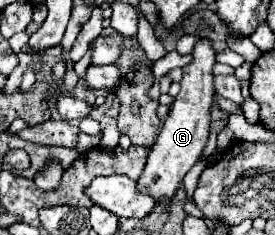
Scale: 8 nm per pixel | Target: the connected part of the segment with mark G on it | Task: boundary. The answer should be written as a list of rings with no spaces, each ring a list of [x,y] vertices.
[[[206,38],[200,40],[196,44],[192,56],[194,56],[194,60],[184,68],[184,78],[180,82],[182,90],[174,98],[174,104],[170,106],[170,114],[148,156],[144,174],[142,174],[142,178],[138,178],[138,190],[154,196],[156,202],[164,200],[166,204],[170,204],[170,198],[174,196],[176,188],[182,184],[182,178],[186,176],[186,172],[198,162],[198,158],[206,146],[206,140],[208,140],[210,108],[214,104],[212,66],[216,62],[210,40],[206,40]]]

